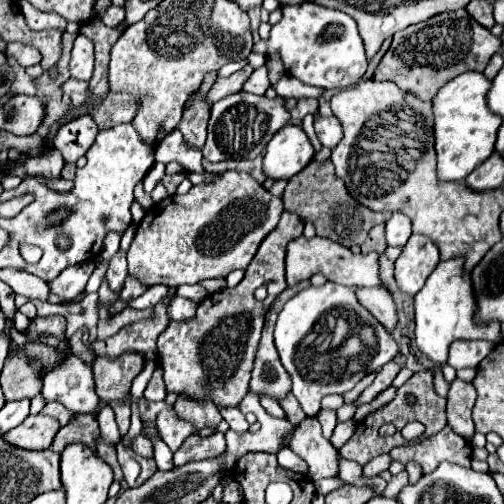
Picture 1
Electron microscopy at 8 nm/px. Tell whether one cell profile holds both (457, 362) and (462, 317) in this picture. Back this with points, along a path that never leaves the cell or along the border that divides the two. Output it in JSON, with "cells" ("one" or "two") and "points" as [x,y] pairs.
{"cells":"two","points":[[447,363],[449,348],[454,341],[481,339],[488,340],[489,342],[492,342],[494,345]]}

